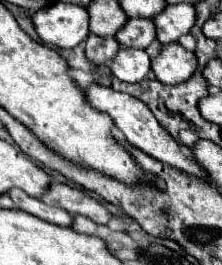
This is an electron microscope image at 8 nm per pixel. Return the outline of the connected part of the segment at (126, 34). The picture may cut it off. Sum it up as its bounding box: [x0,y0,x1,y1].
[116,19,156,49]

